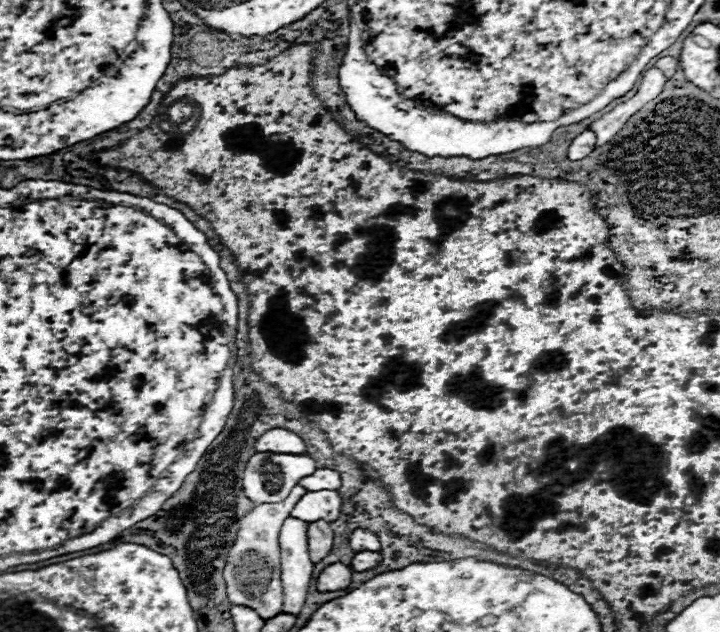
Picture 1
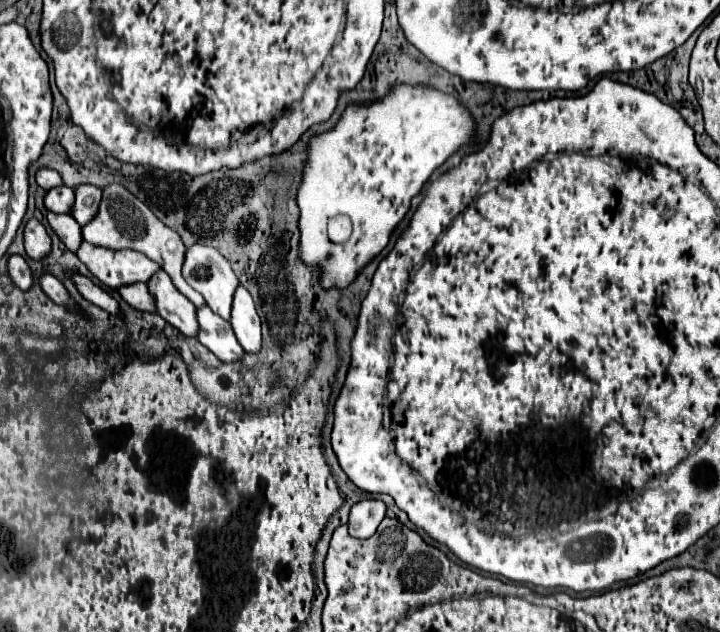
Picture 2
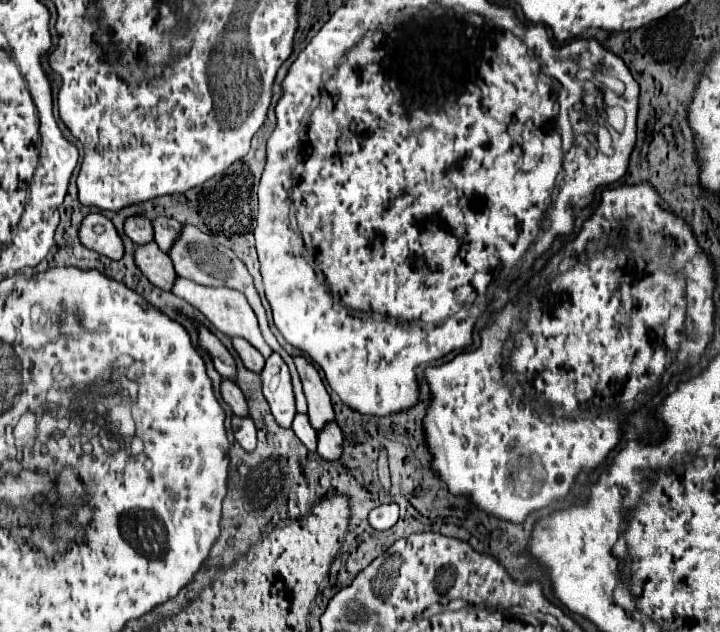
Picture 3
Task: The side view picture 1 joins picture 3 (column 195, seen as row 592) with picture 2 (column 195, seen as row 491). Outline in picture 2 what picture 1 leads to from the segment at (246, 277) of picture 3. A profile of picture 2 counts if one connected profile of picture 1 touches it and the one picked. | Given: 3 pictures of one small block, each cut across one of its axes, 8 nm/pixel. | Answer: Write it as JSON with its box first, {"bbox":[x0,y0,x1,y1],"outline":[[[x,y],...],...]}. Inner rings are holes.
{"bbox":[82,184,206,306],"outline":[[[110,184],[110,186],[106,186],[102,190],[102,202],[100,202],[98,214],[92,218],[90,224],[82,226],[82,238],[86,242],[90,242],[90,244],[96,244],[96,246],[114,248],[114,250],[130,248],[130,250],[138,250],[138,252],[146,254],[150,260],[154,260],[154,262],[158,262],[162,266],[162,270],[172,278],[174,286],[186,298],[190,298],[190,302],[194,302],[194,306],[206,304],[204,298],[196,290],[190,290],[190,286],[186,284],[186,280],[180,274],[184,252],[186,252],[186,246],[182,244],[180,236],[172,228],[164,226],[152,214],[152,210],[144,202],[140,202],[132,192],[128,192],[124,186]]]}

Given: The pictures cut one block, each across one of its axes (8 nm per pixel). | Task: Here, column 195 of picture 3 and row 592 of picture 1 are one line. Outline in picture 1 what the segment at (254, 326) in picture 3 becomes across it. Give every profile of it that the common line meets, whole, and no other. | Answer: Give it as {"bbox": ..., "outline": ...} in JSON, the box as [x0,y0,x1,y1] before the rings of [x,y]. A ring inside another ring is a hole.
{"bbox":[280,516,312,614],"outline":[[[288,516],[280,526],[280,558],[282,558],[282,592],[284,612],[298,614],[304,606],[312,580],[312,560],[308,556],[306,524]]]}

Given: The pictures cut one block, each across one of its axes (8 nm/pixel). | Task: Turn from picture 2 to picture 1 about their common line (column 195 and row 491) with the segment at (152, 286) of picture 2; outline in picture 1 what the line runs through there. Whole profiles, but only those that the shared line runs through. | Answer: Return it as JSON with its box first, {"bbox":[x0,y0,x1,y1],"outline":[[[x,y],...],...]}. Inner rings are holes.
{"bbox":[292,490,342,522],"outline":[[[306,490],[306,494],[294,506],[292,516],[304,522],[312,522],[312,520],[334,522],[340,516],[340,504],[342,500],[336,490],[318,490],[318,492]]]}

